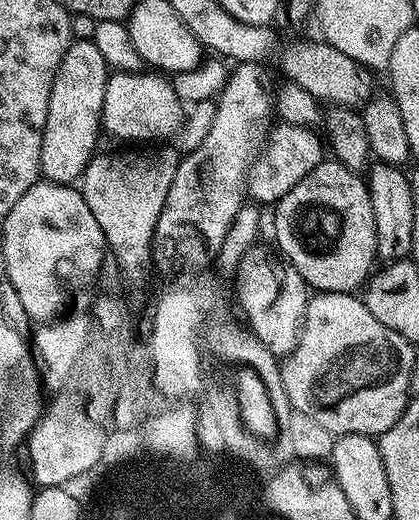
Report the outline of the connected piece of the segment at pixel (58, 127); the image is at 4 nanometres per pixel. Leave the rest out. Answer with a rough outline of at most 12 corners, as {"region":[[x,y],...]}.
{"region":[[68,44],[50,89],[40,173],[72,185],[102,136],[110,66]]}

